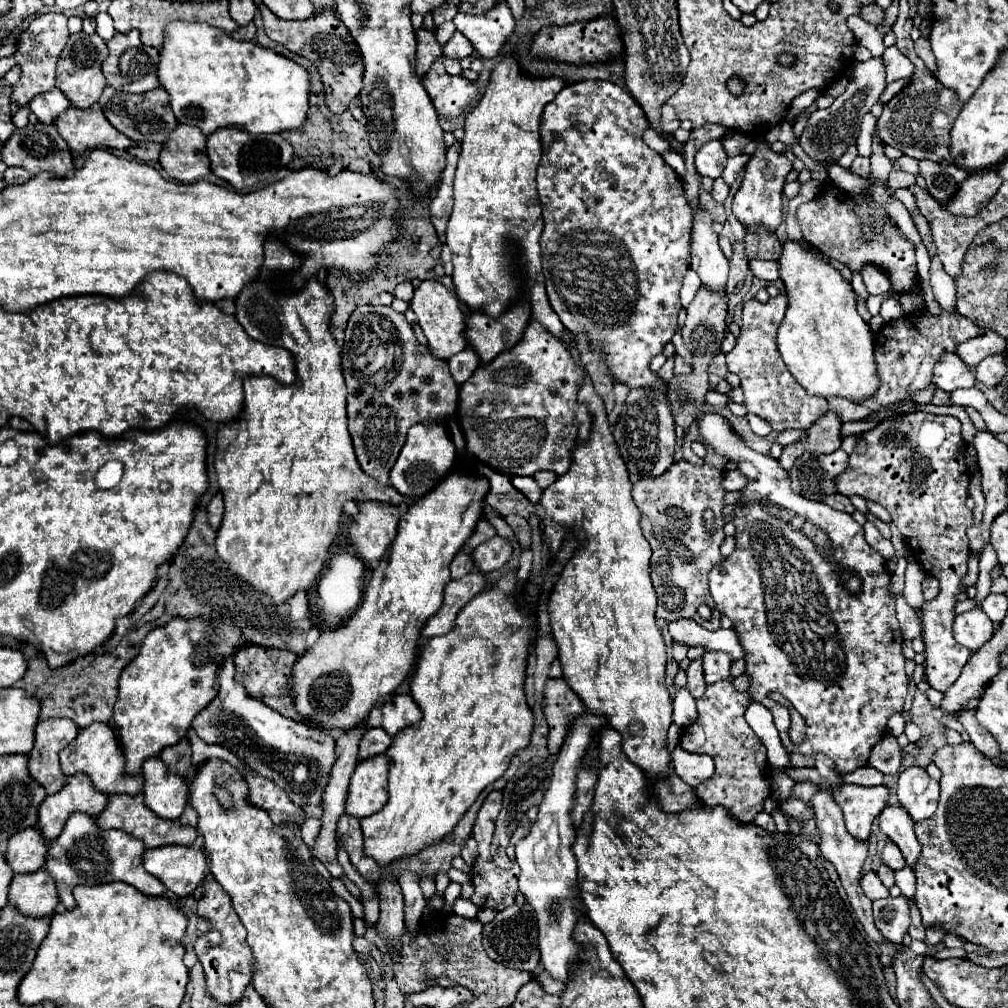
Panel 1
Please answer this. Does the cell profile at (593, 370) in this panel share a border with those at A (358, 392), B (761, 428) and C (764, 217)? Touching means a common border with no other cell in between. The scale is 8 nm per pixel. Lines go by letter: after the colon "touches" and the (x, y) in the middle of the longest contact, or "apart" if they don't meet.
A: touches (458, 400)
B: apart
C: apart

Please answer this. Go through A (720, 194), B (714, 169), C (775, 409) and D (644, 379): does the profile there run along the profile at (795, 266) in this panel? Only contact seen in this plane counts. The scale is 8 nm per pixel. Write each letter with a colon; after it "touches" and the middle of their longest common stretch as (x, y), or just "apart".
A: apart
B: apart
C: touches (784, 360)
D: apart

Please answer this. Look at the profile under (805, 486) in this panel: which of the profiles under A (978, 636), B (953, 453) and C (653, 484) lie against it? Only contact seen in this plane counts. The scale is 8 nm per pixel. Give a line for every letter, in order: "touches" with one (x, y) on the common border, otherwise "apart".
A: apart
B: touches (840, 472)
C: apart

